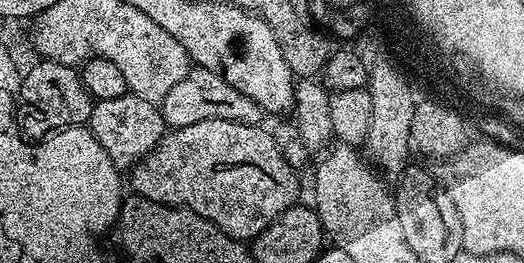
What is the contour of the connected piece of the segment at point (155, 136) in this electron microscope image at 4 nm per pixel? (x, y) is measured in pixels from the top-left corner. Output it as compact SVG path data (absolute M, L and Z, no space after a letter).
M133 94L113 97L113 101L98 101L92 106L89 126L93 137L105 149L105 153L120 169L130 169L150 155L152 149L163 140L165 124L158 106Z

